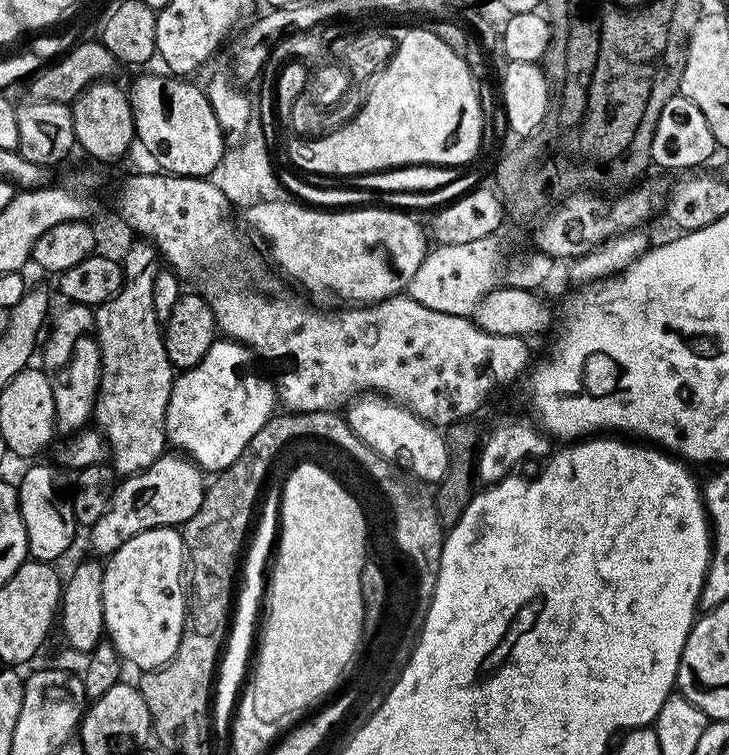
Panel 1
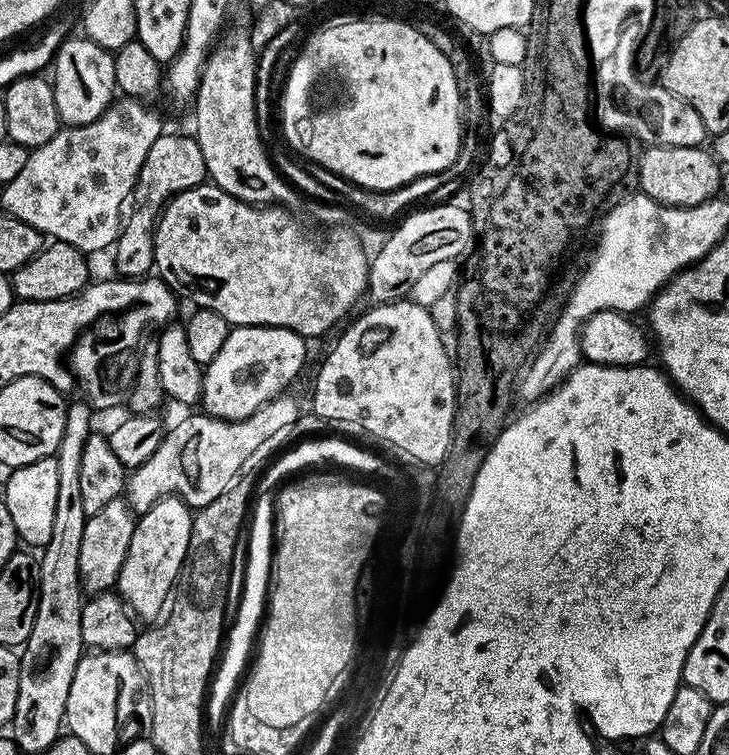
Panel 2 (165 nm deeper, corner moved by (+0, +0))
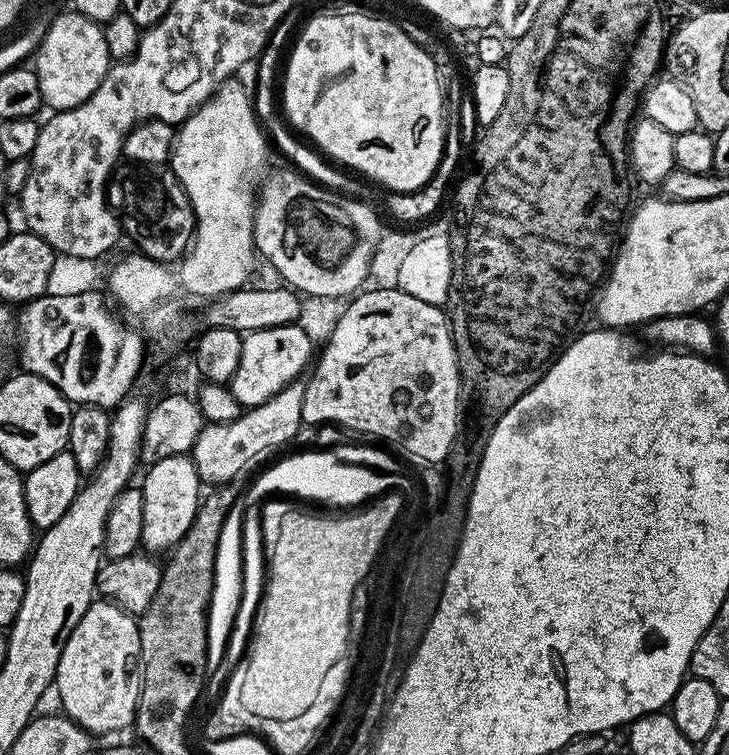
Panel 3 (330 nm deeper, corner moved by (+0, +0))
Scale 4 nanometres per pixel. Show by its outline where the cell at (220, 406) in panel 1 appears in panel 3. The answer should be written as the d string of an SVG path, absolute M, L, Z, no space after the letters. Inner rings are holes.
M297 323L247 333L242 342L242 358L238 361L238 370L234 370L230 385L234 398L245 409L257 408L259 404L274 398L274 394L278 394L299 377L296 375L304 367L309 367L313 359L312 349L313 340L303 333Z

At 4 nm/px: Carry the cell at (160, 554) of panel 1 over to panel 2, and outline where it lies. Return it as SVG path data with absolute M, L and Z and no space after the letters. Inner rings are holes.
M167 496L137 519L134 538L130 538L130 550L126 550L126 562L122 562L116 588L120 599L141 621L155 621L169 603L186 558L193 515L193 509L179 496Z

